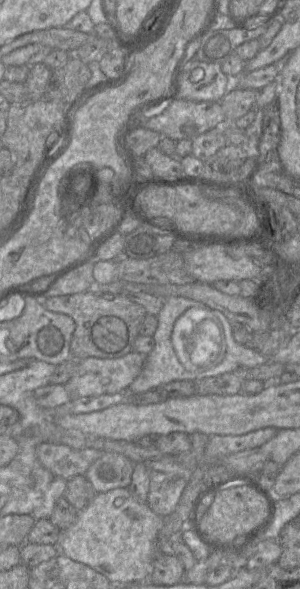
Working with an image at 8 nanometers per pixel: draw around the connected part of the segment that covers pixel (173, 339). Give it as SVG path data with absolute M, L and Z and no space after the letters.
M166 297L156 317L158 325L153 335L154 348L145 357L142 371L129 386L130 394L144 393L177 380L196 381L223 373L246 371L269 360L258 351L237 343L231 321L222 312L201 302L184 297Z

